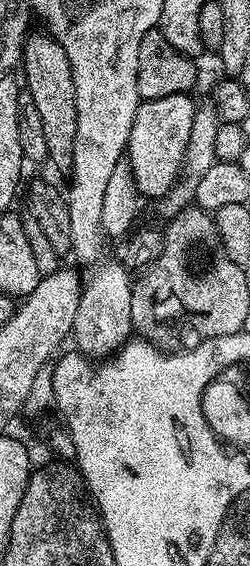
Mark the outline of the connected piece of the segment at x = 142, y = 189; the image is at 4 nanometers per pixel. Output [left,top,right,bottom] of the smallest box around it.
[125,93,196,199]

